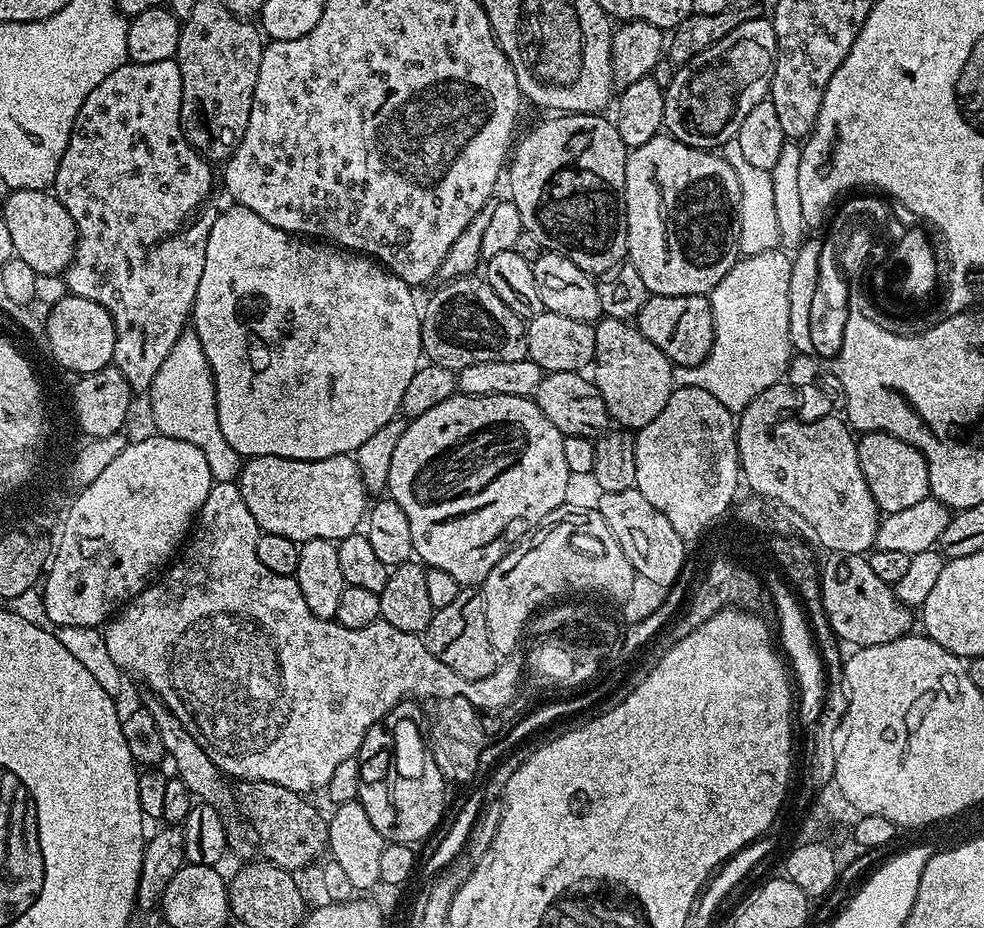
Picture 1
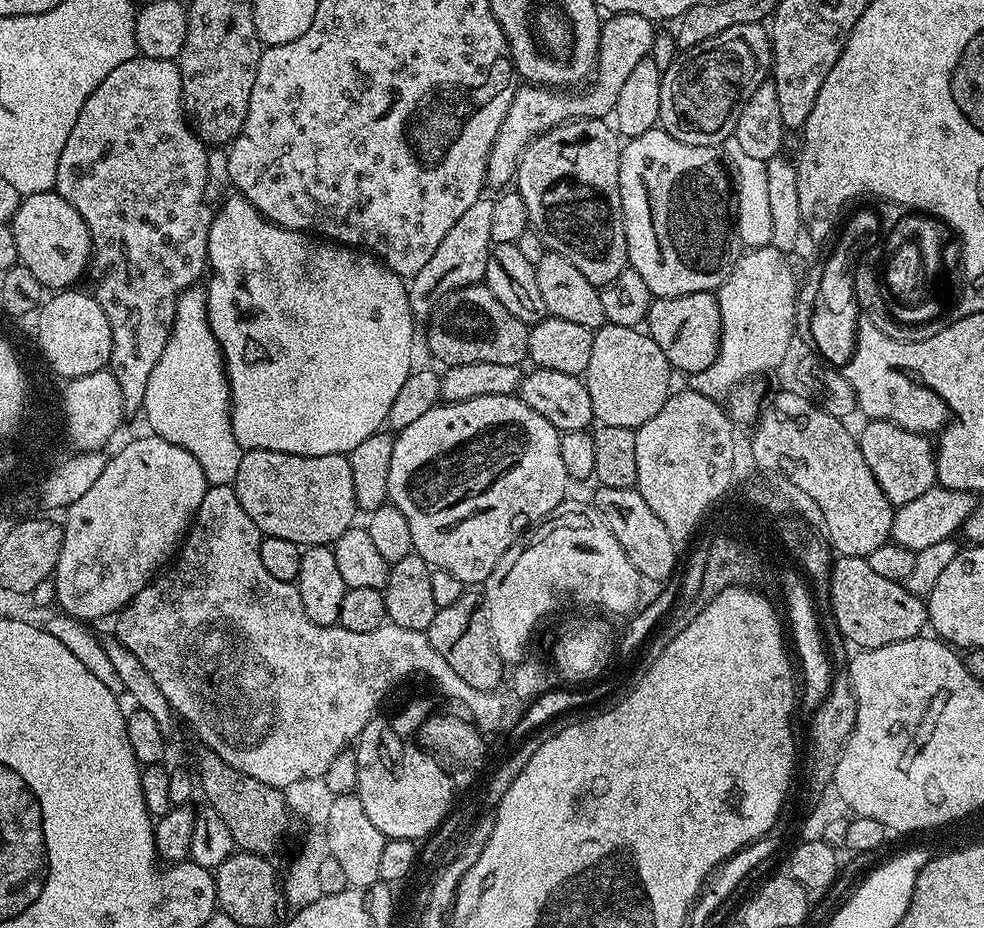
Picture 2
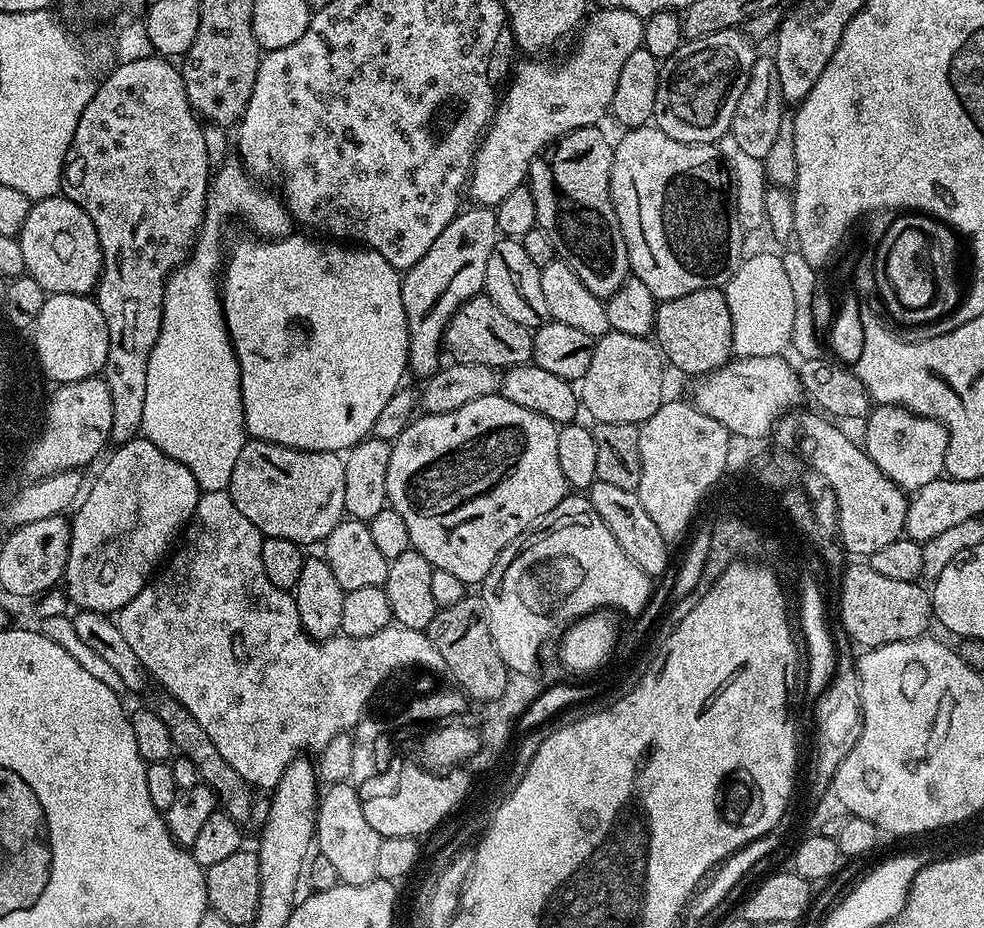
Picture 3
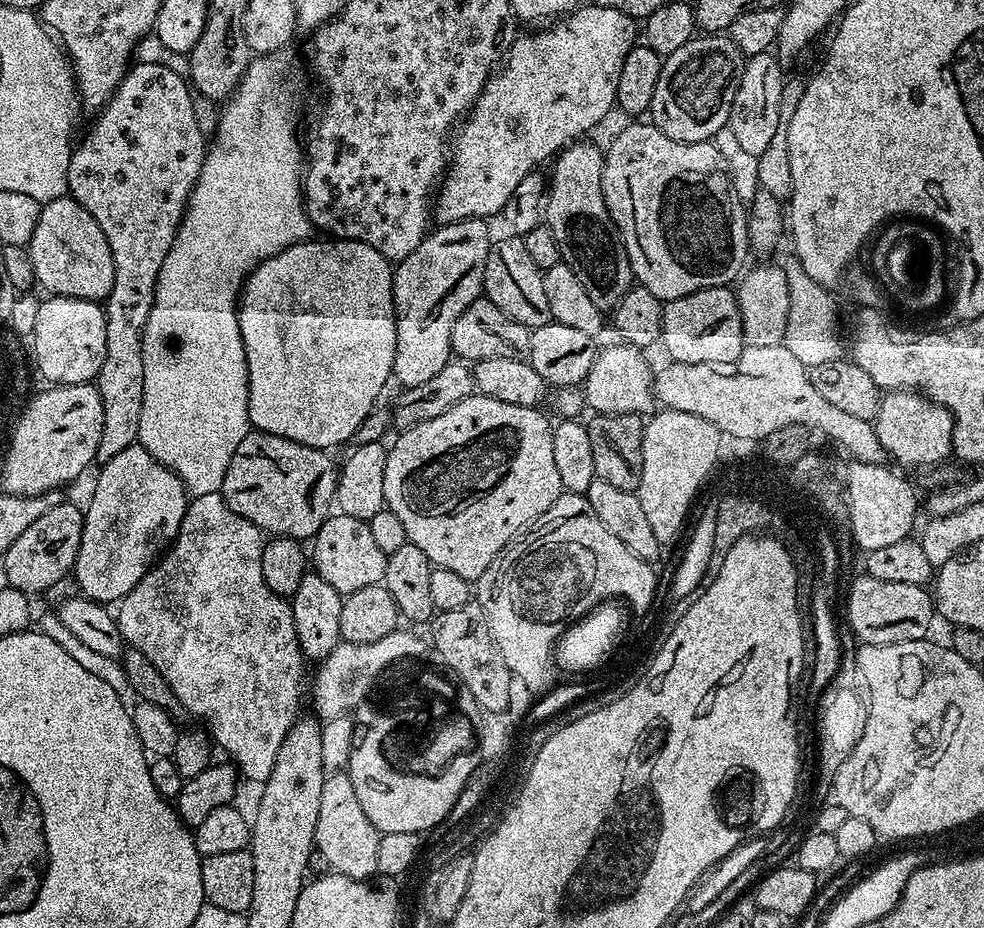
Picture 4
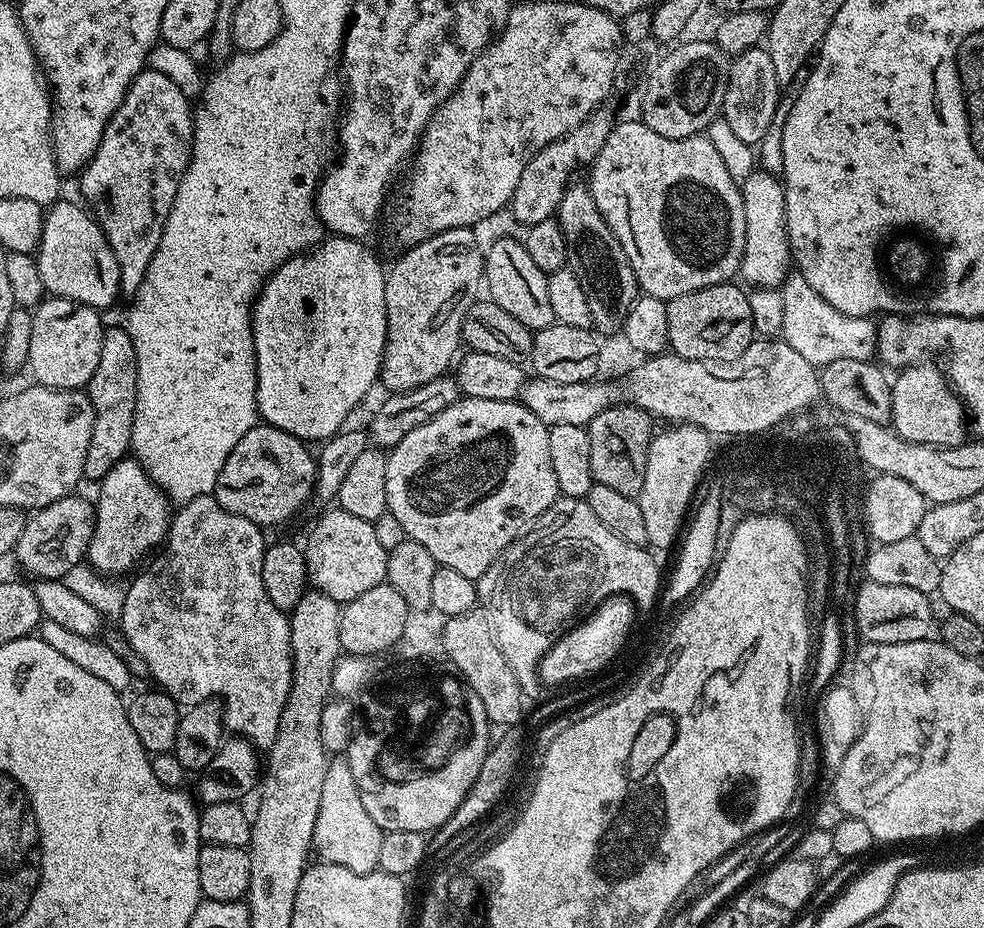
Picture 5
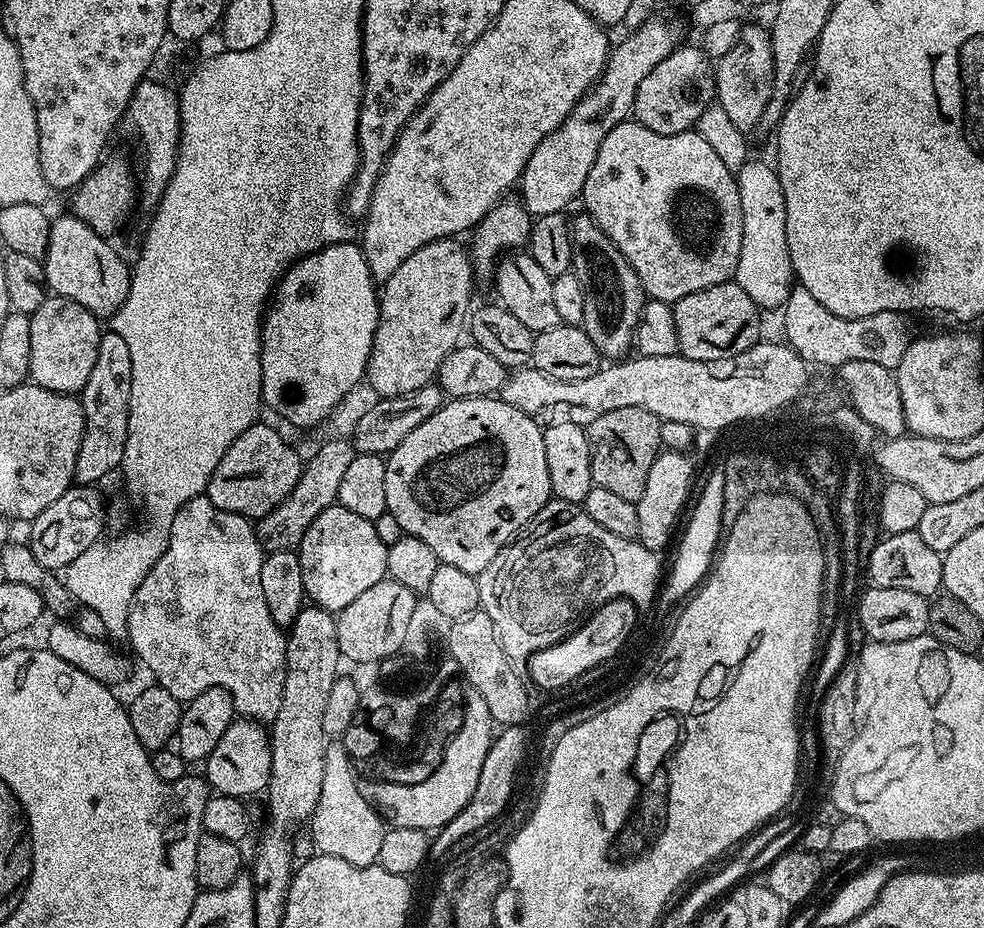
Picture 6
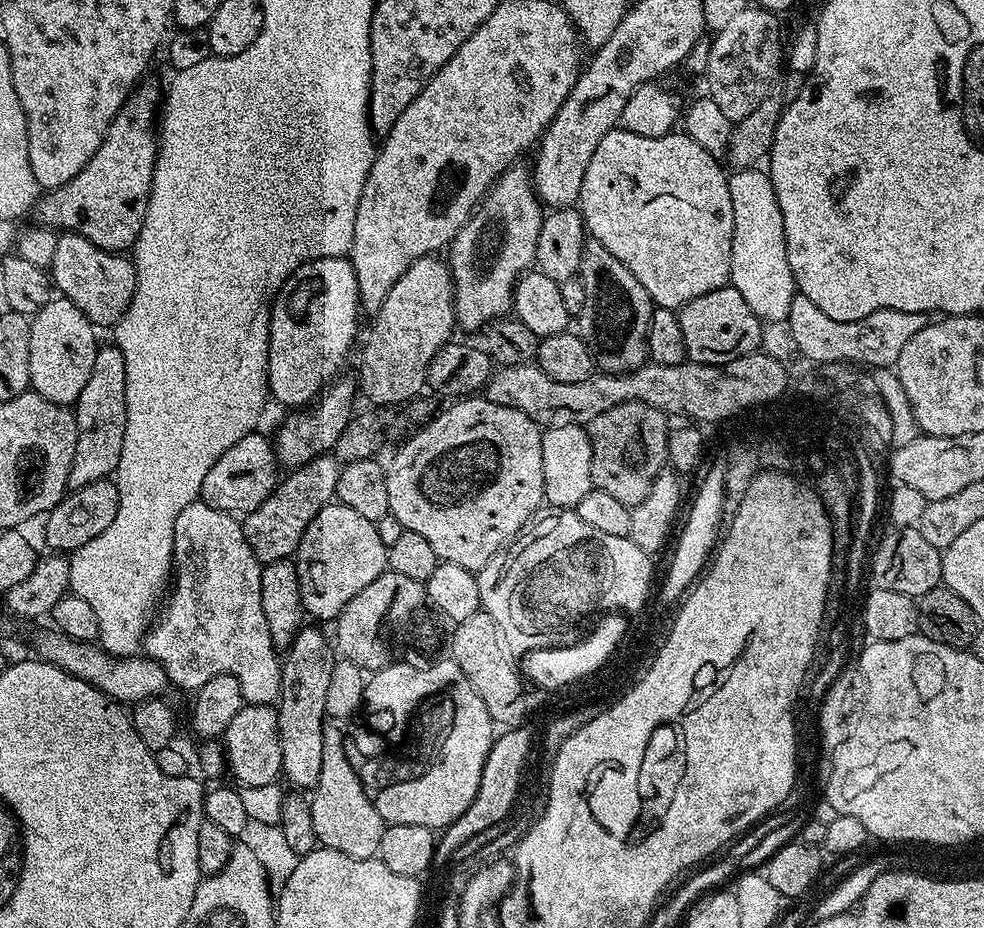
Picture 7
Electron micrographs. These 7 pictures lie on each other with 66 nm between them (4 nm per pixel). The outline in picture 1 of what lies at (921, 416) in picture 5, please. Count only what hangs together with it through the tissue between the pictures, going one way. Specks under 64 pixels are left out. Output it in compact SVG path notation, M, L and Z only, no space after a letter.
M865 432L857 439L856 449L862 474L866 478L866 486L870 486L870 494L874 494L874 502L881 513L906 510L918 502L929 499L928 463L914 446L902 442L902 438L894 438L885 432Z

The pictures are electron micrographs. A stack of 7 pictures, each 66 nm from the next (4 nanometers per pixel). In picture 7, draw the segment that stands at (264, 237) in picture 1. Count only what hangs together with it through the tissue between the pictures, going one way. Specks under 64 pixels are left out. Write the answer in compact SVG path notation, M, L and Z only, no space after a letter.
M351 259L310 260L280 288L272 301L268 343L268 390L273 401L289 408L309 405L341 371L360 328L358 278Z

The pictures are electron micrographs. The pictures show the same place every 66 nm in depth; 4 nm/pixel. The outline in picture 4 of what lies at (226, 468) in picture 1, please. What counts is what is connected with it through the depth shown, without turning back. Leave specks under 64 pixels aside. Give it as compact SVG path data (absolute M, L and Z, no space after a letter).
M260 54L255 58L249 59L248 68L242 74L242 78L238 82L238 86L232 92L227 100L223 101L220 112L220 121L216 124L216 133L211 133L210 143L207 145L202 168L196 179L196 184L192 188L191 194L188 196L188 205L184 207L184 217L180 219L180 225L176 231L170 250L166 254L166 258L162 262L162 268L158 270L156 278L156 289L152 298L152 305L150 306L150 314L144 323L144 333L142 334L142 418L138 418L138 443L147 450L162 466L169 468L181 480L187 491L192 496L201 496L202 494L214 494L219 492L222 486L222 478L226 478L226 466L230 466L230 458L234 458L234 450L238 450L238 446L242 443L242 438L246 438L246 434L250 431L250 423L248 419L248 372L246 362L246 350L242 342L242 334L240 333L240 323L238 322L238 301L241 291L244 287L244 281L247 280L248 275L259 266L266 258L270 258L274 254L278 254L282 250L286 250L290 246L300 244L302 241L309 239L313 235L314 225L312 219L308 217L308 211L304 208L304 194L302 191L302 169L306 164L306 152L302 147L302 140L296 137L296 127L300 124L299 104L296 100L296 80L292 77L292 64L284 57L284 54Z

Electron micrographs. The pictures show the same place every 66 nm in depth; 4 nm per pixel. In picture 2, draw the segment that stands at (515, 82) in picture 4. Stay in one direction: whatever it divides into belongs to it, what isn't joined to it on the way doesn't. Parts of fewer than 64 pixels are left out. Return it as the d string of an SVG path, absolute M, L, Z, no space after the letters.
M617 12L609 15L600 26L600 49L596 59L594 79L591 81L592 89L589 92L553 90L539 86L517 87L514 98L510 102L510 110L502 122L498 138L488 155L487 183L491 187L493 184L496 190L511 185L516 178L520 156L543 132L548 132L560 124L567 124L569 120L599 120L607 117L613 111L618 94L621 93L626 78L633 73L634 66L650 56L658 35L656 28L657 25L653 21L642 18L638 14Z

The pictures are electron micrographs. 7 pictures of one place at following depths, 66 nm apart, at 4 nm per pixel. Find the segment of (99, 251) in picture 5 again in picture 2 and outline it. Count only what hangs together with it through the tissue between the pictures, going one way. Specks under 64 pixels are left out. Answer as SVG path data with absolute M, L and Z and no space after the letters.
M54 190L25 196L21 199L16 213L12 215L10 223L14 230L14 242L18 246L19 263L24 264L26 270L33 272L34 278L38 278L38 282L44 285L45 289L68 290L79 285L76 283L83 276L85 279L92 259L92 235L82 214L78 214L78 210L74 210L74 206L66 202L66 198L62 198Z

